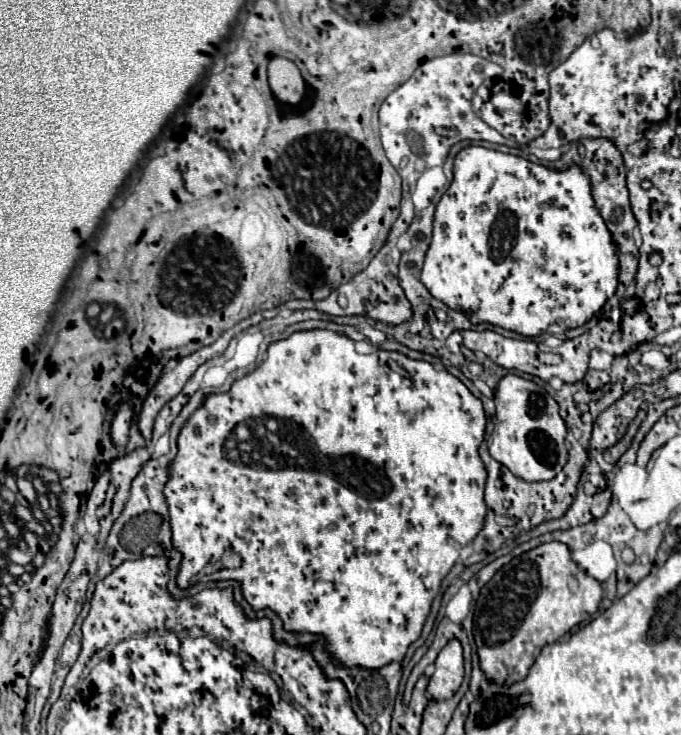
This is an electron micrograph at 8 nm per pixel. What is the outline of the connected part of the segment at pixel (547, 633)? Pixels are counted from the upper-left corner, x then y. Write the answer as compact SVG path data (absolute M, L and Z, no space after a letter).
M547 542L513 558L481 588L481 596L475 604L473 636L481 660L481 670L489 680L505 686L523 680L531 664L539 656L541 648L545 644L557 642L561 636L569 634L577 624L587 622L597 612L601 600L603 600L603 586L599 584L599 580L587 576L587 572L583 572L571 560L571 550L567 548L567 544Z

